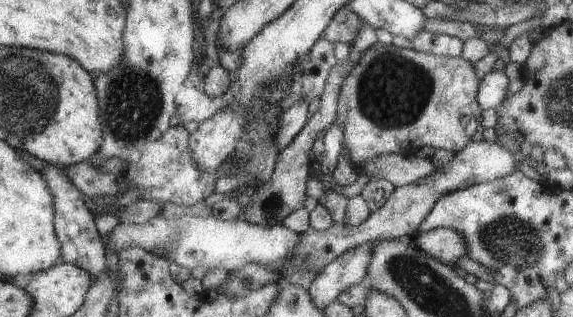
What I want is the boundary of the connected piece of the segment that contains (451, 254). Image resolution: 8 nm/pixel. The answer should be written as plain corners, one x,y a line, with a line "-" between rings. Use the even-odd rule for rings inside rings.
449,228
432,229
426,233
415,233
409,238
410,242
422,249
426,254
456,267
456,261
460,257
468,255
466,241
460,237
460,233

